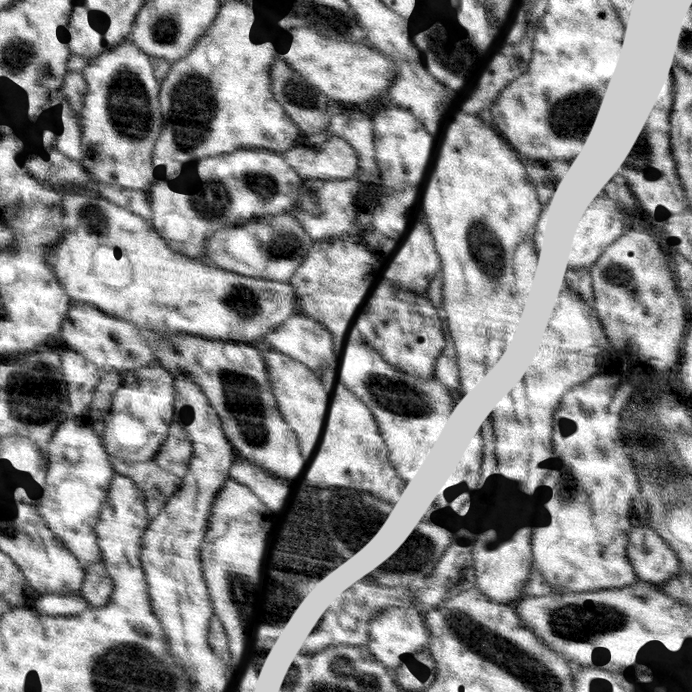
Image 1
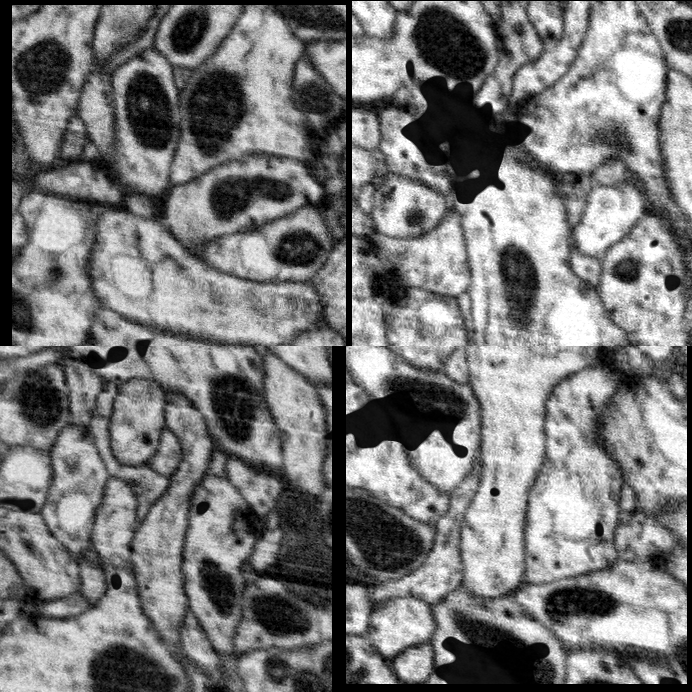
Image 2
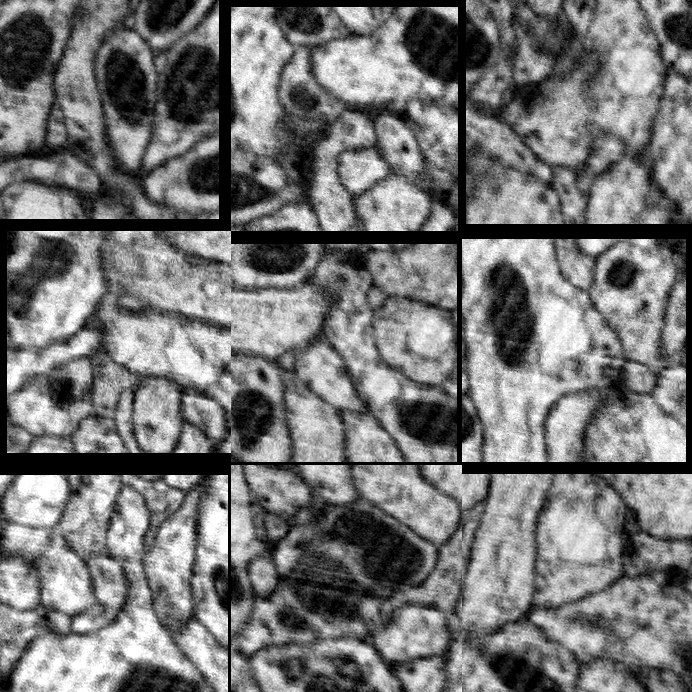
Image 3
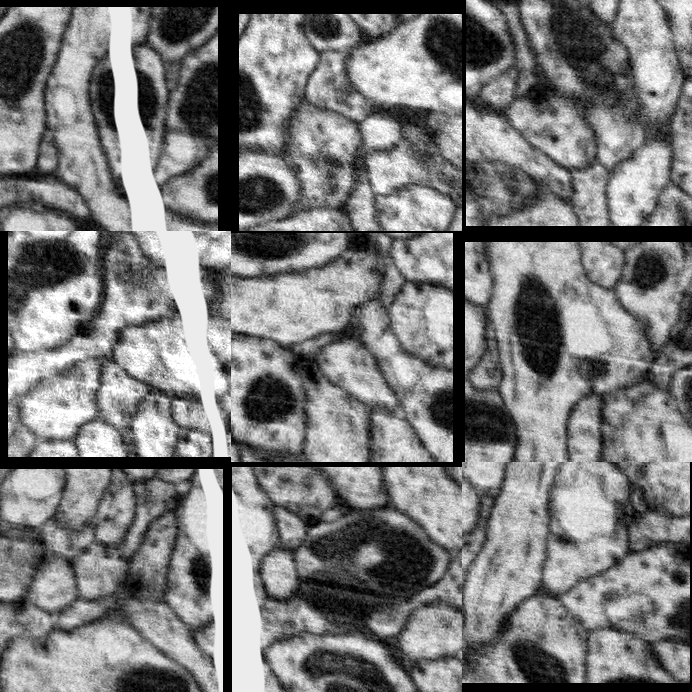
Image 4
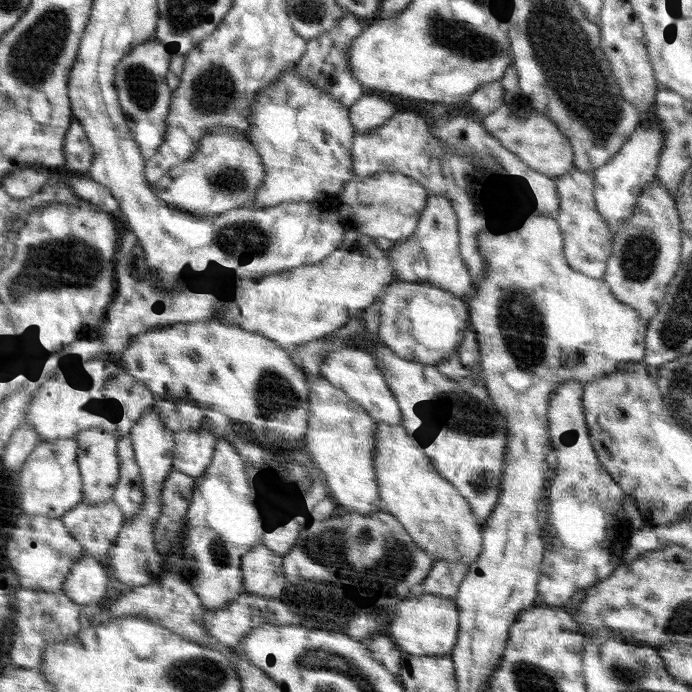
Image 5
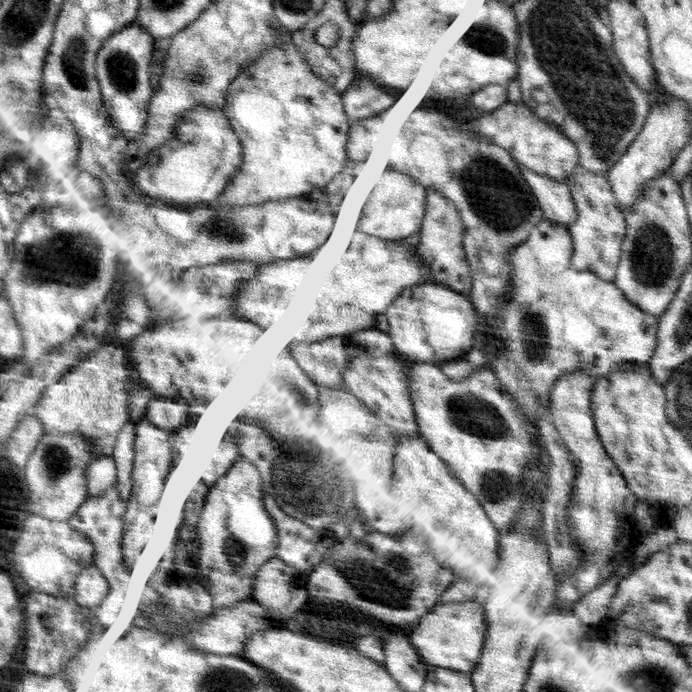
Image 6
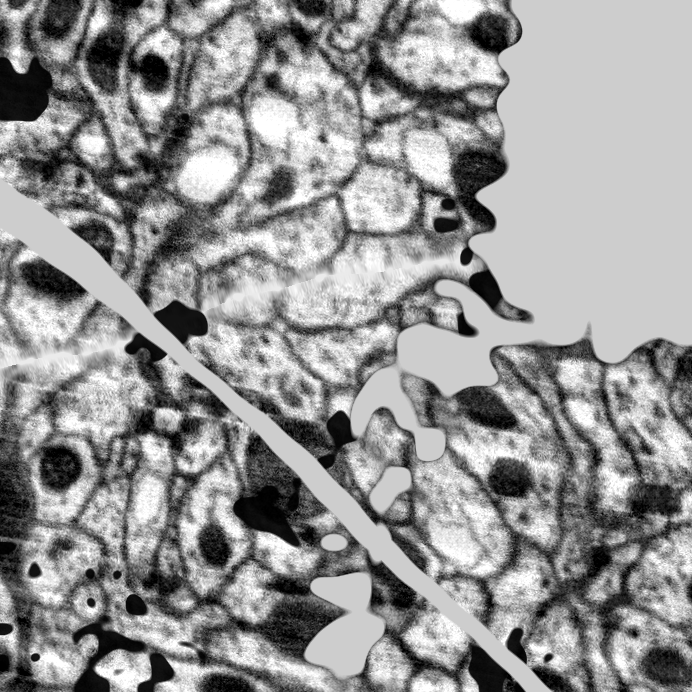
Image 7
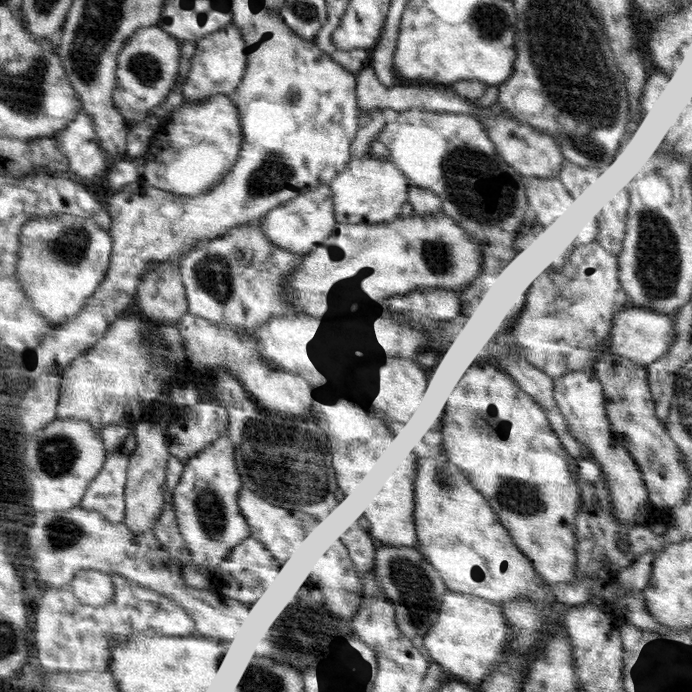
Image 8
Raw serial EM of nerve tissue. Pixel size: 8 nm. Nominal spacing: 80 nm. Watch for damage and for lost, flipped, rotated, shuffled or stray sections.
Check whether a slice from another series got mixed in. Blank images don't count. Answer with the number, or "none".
none

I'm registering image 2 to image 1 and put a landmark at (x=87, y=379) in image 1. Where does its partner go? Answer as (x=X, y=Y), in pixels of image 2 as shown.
(x=85, y=387)

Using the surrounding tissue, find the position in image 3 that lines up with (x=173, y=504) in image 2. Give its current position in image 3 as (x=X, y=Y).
(x=185, y=518)

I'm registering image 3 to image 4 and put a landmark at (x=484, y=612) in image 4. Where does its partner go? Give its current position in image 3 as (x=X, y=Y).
(x=478, y=635)

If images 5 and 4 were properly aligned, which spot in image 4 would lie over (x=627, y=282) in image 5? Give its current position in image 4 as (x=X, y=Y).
(x=642, y=291)

